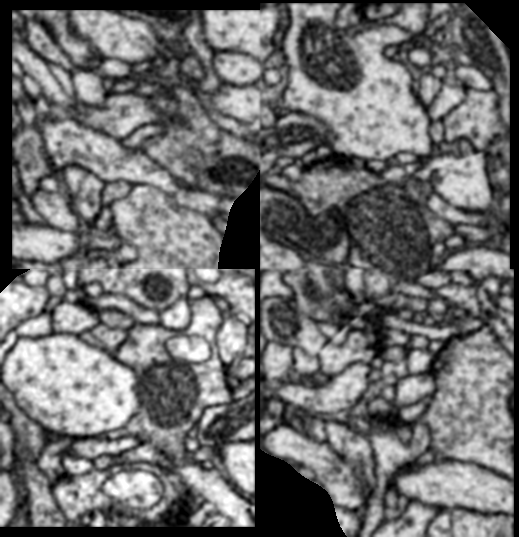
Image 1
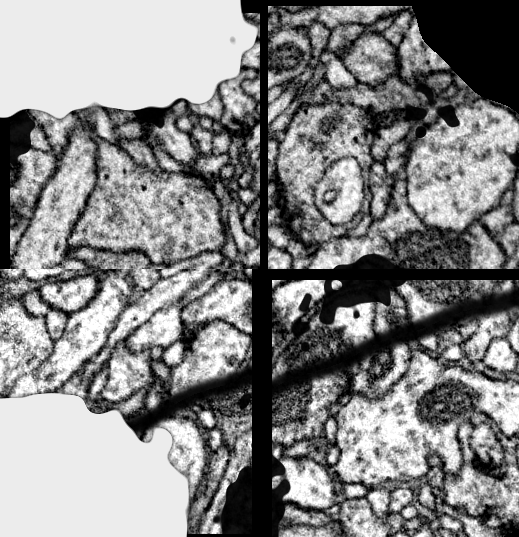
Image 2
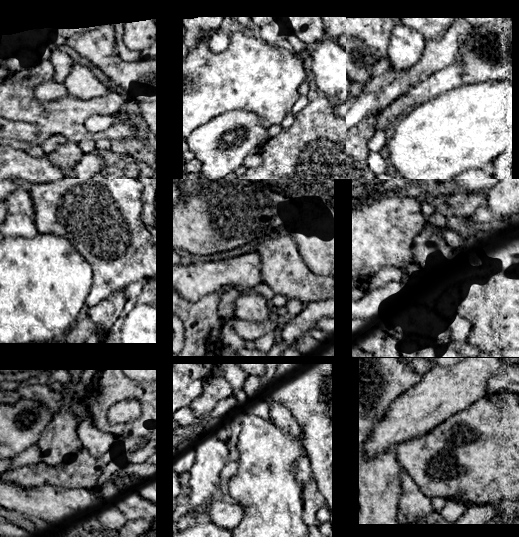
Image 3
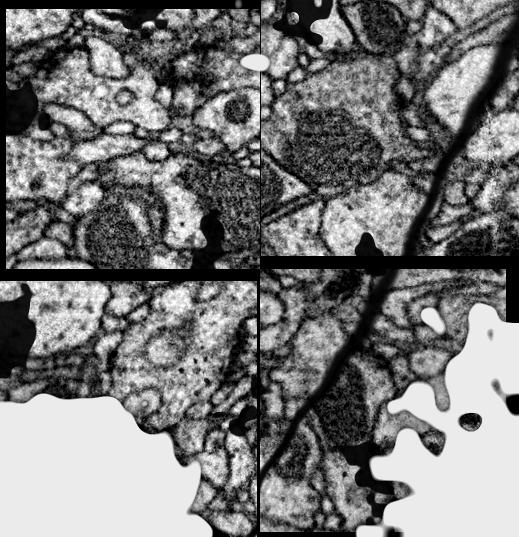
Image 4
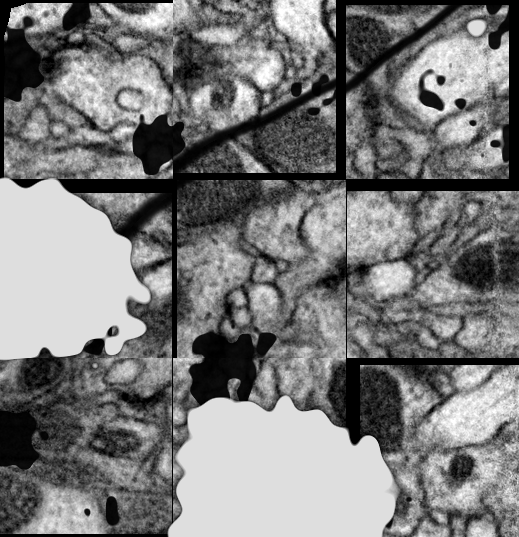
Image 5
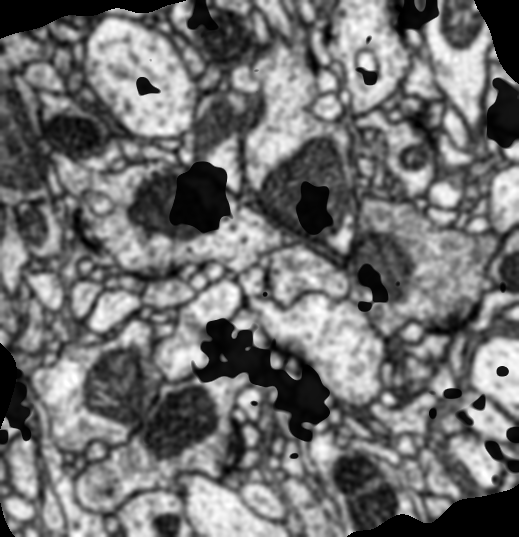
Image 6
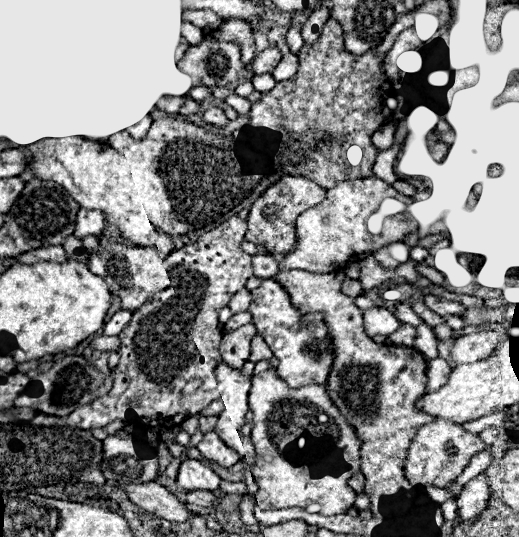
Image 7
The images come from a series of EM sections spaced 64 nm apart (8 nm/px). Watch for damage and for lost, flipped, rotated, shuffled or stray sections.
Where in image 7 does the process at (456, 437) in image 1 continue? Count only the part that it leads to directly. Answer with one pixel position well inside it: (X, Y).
(377, 386)

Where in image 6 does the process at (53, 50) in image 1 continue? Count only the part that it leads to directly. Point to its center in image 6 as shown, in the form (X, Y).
(295, 269)

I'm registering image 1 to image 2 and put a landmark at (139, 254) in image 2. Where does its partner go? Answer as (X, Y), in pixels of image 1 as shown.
(19, 147)

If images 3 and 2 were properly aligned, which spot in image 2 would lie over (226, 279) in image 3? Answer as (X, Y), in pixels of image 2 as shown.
(308, 284)

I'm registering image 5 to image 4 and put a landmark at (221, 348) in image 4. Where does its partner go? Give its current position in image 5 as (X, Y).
(208, 319)

